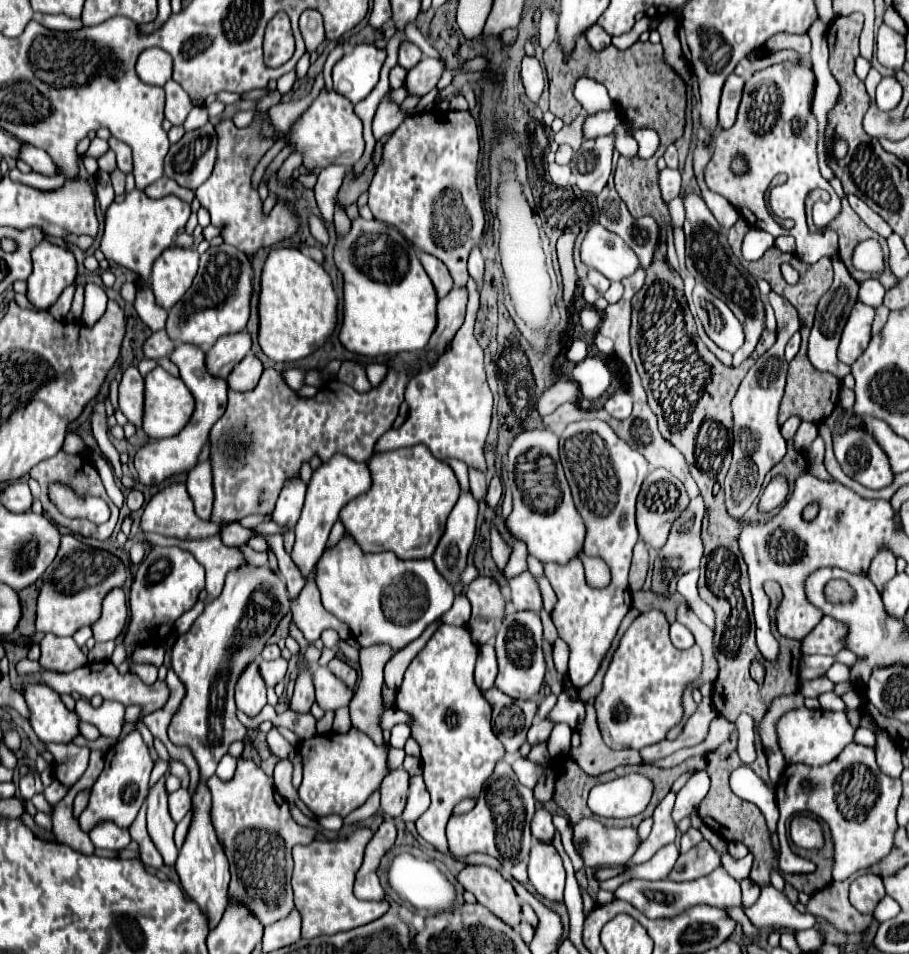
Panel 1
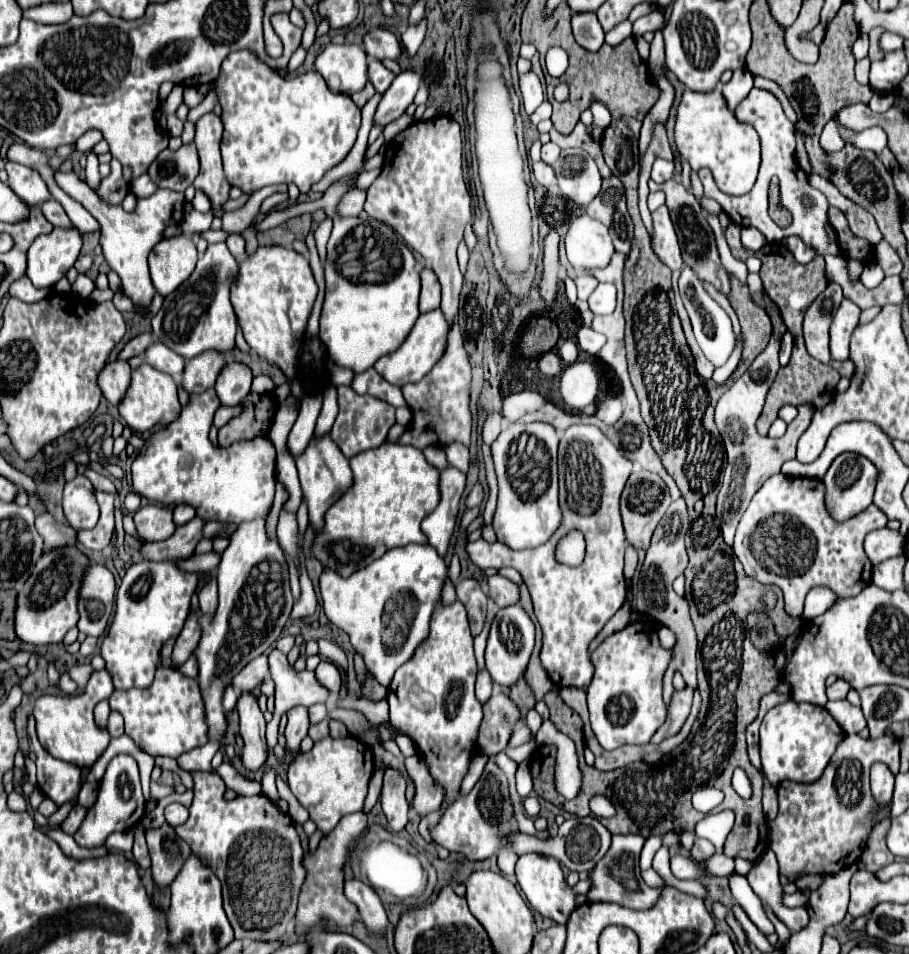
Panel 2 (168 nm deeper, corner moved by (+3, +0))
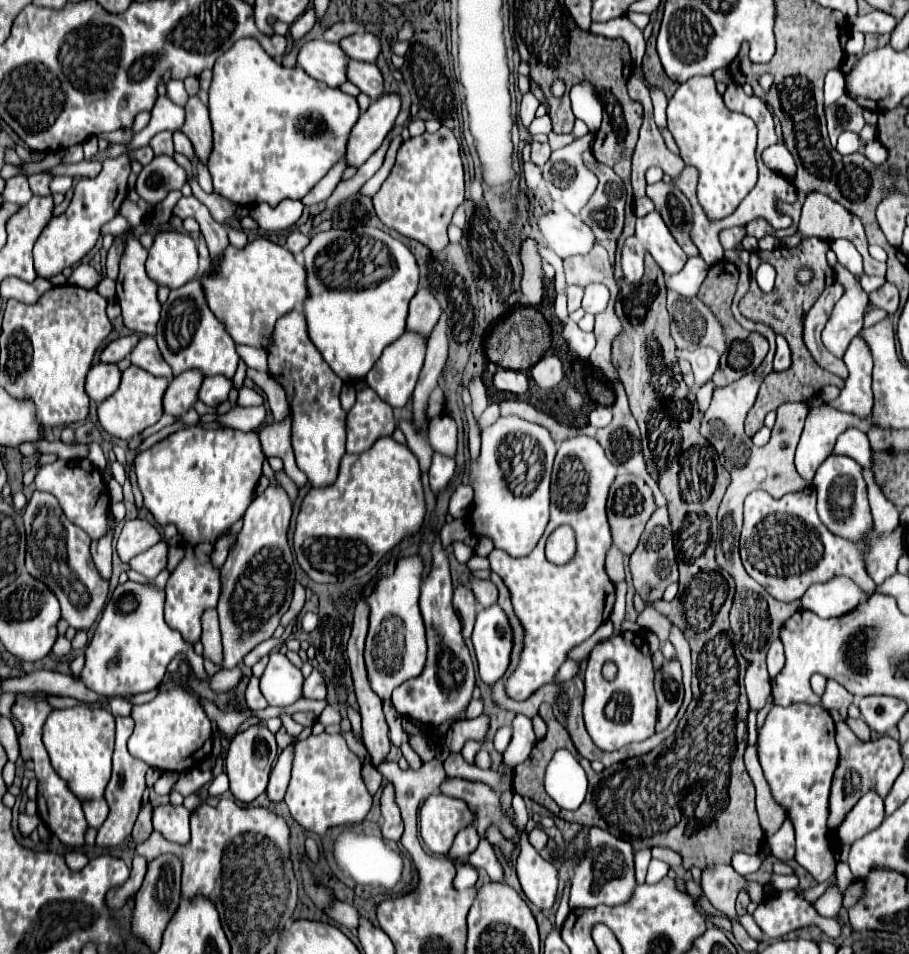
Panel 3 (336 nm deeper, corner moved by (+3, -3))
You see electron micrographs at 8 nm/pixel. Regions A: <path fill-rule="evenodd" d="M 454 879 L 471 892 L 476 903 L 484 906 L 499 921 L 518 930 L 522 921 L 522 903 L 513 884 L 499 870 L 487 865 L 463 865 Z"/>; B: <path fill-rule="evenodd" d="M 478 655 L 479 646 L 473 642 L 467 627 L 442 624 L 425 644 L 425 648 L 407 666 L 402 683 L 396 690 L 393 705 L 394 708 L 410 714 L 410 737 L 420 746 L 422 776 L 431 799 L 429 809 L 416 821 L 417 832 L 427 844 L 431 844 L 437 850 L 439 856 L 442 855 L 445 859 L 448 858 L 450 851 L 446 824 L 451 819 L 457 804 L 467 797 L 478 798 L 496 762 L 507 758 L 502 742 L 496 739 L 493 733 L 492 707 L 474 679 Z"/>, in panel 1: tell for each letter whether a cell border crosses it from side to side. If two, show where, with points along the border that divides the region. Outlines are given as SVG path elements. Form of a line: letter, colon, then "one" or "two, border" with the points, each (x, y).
A: one
B: one

